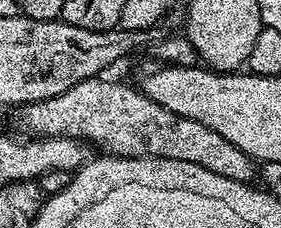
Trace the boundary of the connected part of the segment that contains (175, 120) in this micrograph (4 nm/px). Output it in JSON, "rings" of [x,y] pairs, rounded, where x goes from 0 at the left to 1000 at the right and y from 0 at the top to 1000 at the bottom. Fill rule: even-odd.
{"rings":[[[367,333],[306,346],[228,412],[192,430],[149,434],[96,465],[103,588],[128,601],[256,601],[317,640],[345,636],[356,662],[416,689],[587,689],[633,697],[648,715],[705,715],[705,732],[733,732],[733,750],[762,750],[762,768],[790,768],[804,785],[843,789],[847,803],[886,807],[918,776],[918,724],[875,662],[847,662],[819,610],[790,610],[776,575],[705,539],[690,522],[662,522],[648,504],[619,504],[619,487],[591,487],[548,434],[534,434],[495,386],[466,390],[427,355],[367,355]]]}

